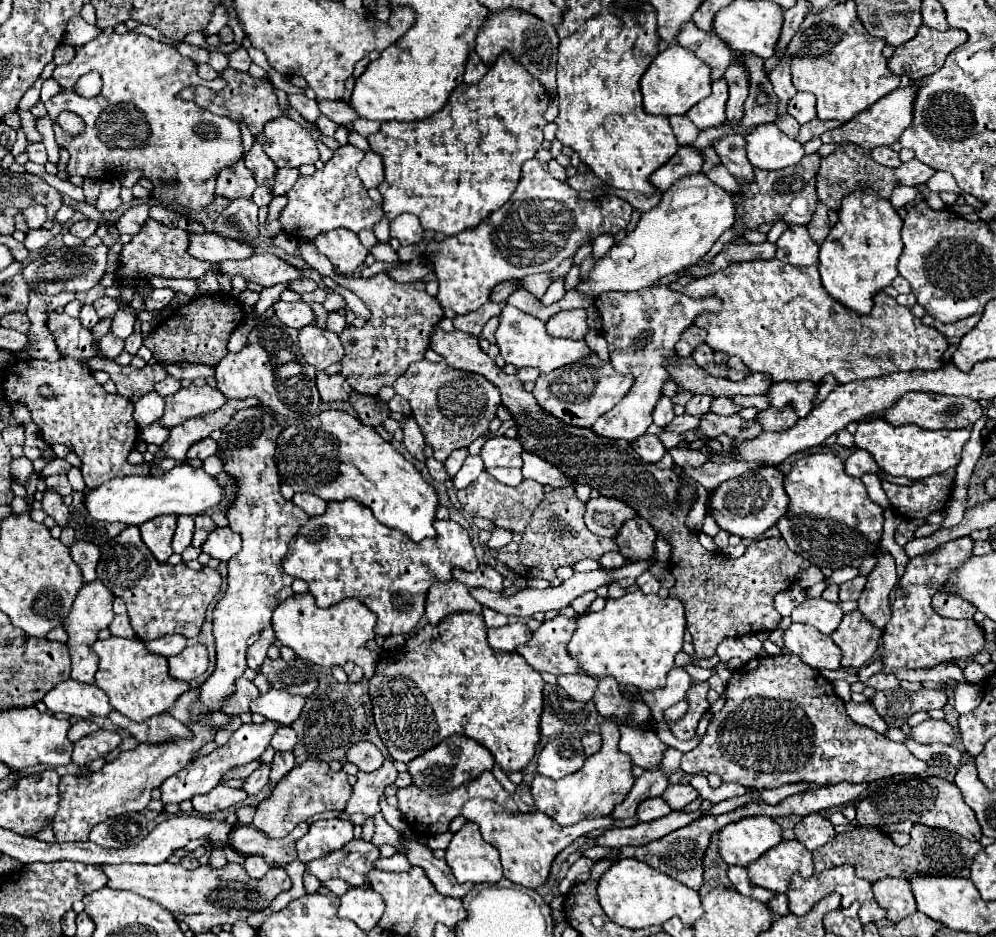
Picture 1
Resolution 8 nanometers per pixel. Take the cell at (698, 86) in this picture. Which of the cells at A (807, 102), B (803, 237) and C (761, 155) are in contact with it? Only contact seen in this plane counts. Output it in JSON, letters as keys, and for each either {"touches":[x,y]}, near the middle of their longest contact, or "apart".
{"A":"apart","B":"apart","C":"apart"}

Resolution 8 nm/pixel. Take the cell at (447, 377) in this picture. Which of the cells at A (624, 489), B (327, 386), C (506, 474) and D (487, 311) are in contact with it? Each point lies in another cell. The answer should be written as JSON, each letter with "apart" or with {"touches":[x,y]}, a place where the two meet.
{"A":{"touches":[476,374]},"B":"apart","C":"apart","D":"apart"}

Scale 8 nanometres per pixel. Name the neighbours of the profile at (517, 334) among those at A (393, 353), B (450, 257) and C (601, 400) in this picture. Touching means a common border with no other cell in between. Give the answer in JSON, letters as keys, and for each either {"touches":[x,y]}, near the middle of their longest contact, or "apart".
{"A":"apart","B":"apart","C":{"touches":[567,364]}}

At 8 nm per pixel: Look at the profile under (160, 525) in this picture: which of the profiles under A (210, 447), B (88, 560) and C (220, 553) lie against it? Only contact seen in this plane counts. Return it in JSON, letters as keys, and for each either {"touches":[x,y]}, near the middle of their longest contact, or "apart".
{"A":"apart","B":"apart","C":"apart"}

